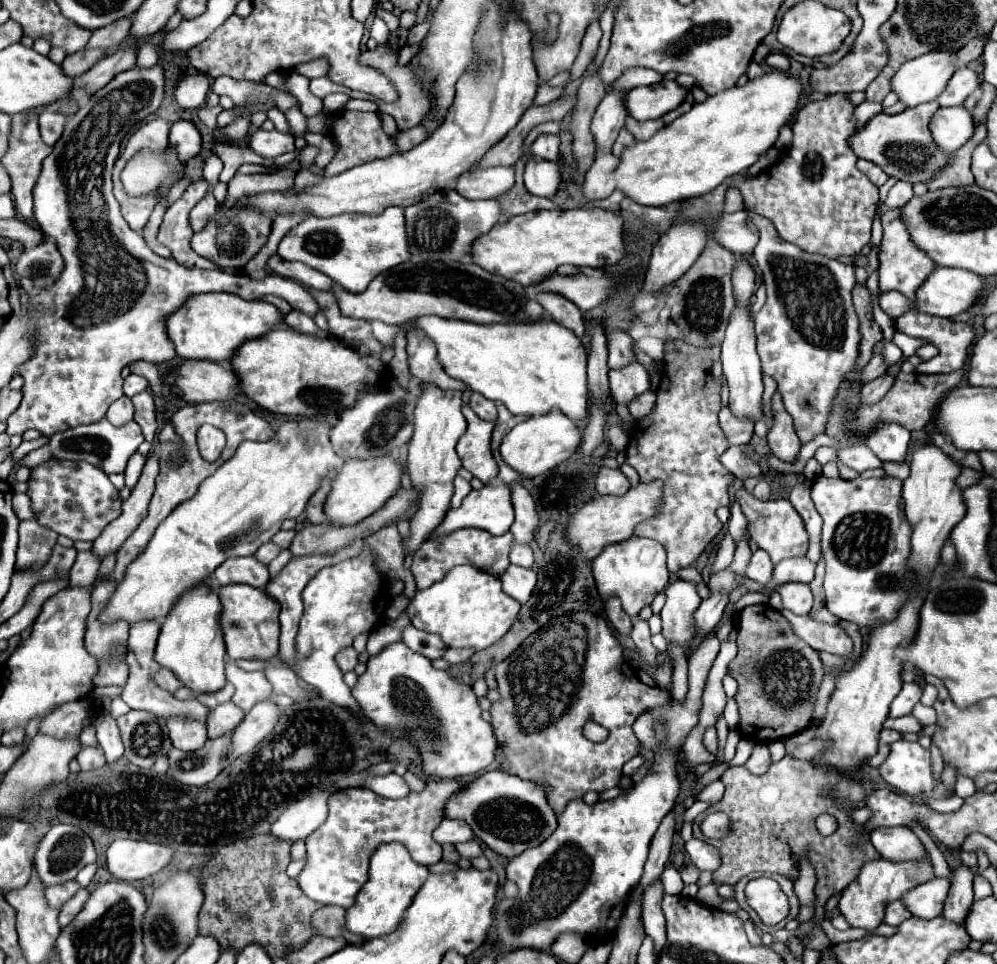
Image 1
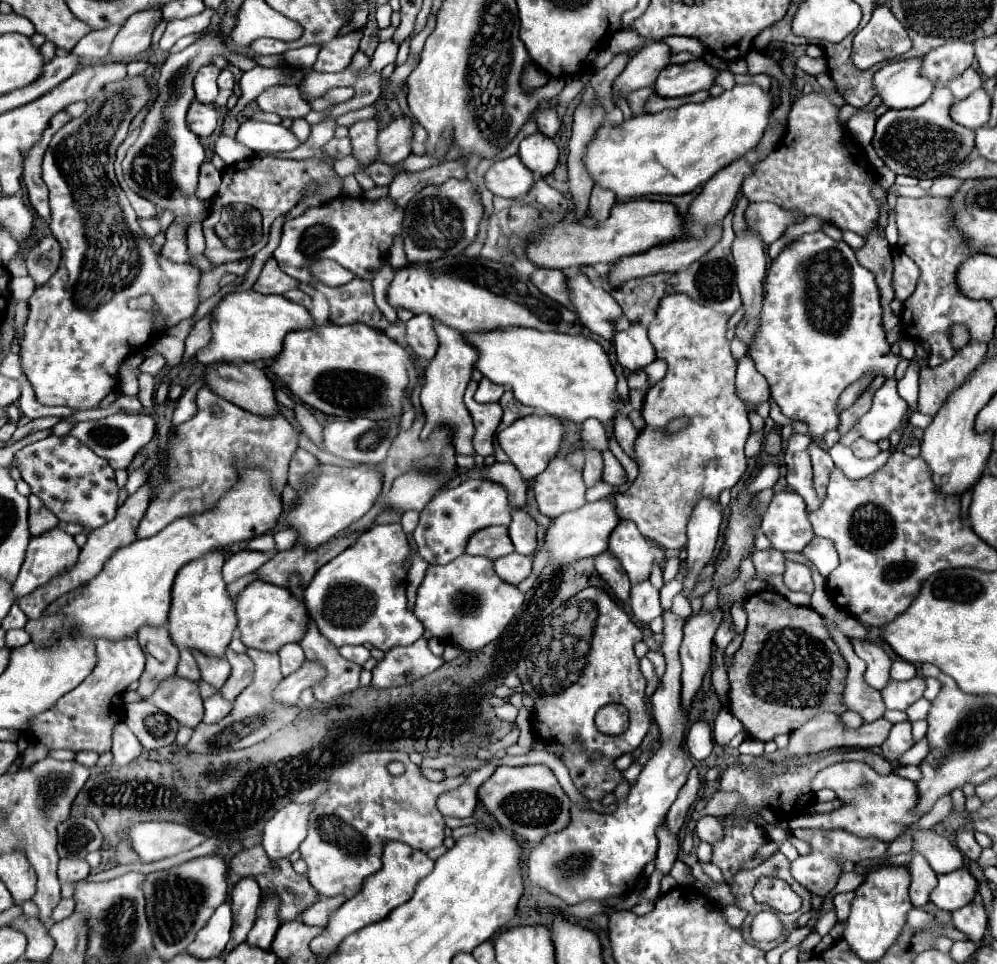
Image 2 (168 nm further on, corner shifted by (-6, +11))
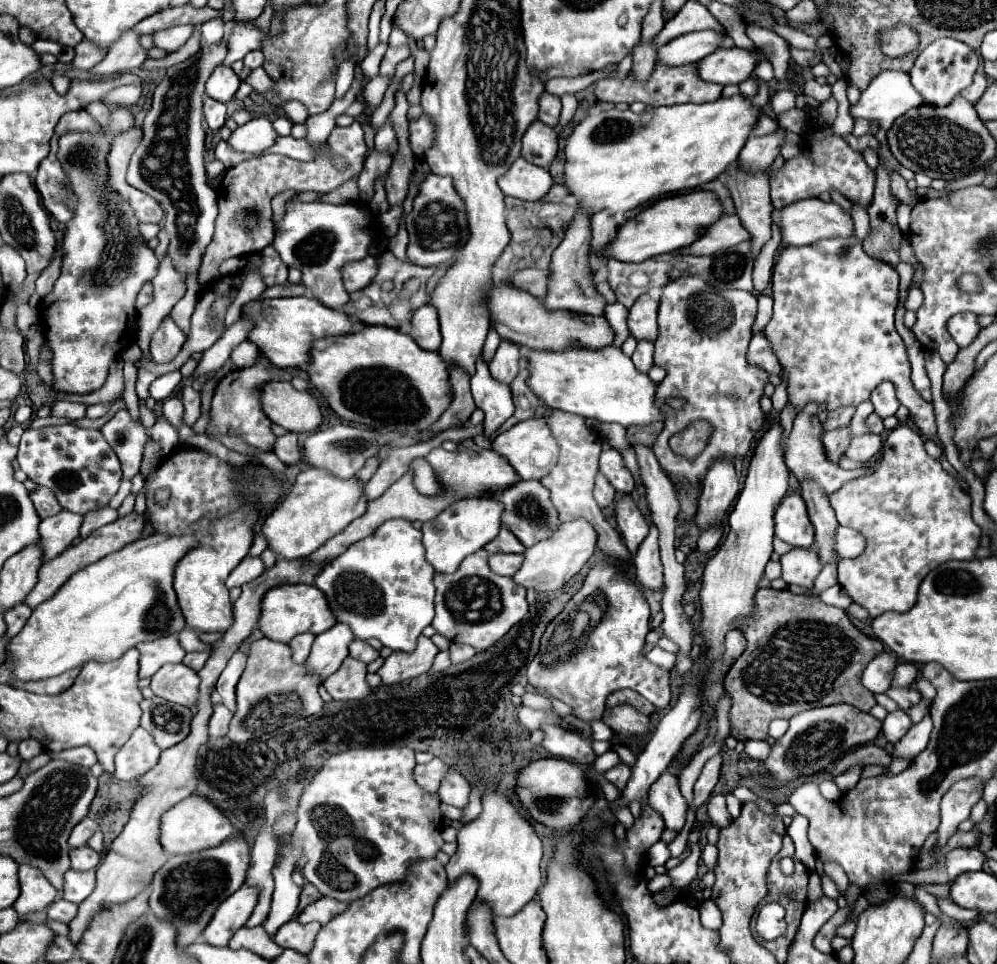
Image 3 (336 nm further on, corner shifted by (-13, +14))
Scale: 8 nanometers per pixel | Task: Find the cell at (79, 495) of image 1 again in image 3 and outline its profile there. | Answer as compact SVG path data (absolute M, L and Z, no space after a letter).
M57 425L25 429L17 461L21 471L35 483L49 487L63 509L85 515L91 509L105 507L117 493L121 467L111 445L103 441L99 429L81 429L77 425Z

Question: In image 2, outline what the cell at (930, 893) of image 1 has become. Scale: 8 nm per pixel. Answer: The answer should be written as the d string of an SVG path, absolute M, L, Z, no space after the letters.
M958 868L948 874L938 874L938 884L930 892L930 902L934 902L940 910L954 912L968 902L978 892L978 882L970 876L966 868Z

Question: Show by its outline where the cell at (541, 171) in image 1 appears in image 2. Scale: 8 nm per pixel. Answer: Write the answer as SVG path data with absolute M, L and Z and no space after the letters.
M536 132L520 142L518 156L524 162L524 166L530 168L534 174L538 172L540 176L548 176L558 166L560 154L558 154L558 146L554 144L552 138Z

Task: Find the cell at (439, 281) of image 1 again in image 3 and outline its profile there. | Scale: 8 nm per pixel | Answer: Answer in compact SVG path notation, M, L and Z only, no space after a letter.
M507 283L493 285L489 293L489 311L491 321L503 339L509 339L517 345L527 345L531 349L557 351L571 345L583 345L583 349L603 349L607 345L613 345L615 339L615 331L605 317L579 315L571 311L547 311L541 299L535 299L529 293L519 291Z

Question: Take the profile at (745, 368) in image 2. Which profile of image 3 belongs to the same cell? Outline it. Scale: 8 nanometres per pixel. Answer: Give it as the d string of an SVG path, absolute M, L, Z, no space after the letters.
M763 331L755 333L751 337L751 343L749 343L749 361L753 365L759 365L761 369L765 369L769 375L779 375L781 373L781 365L779 365L779 359L775 357L767 337Z

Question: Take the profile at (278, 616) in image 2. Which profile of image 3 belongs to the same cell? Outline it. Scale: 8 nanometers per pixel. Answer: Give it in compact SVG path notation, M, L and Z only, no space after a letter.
M281 585L263 597L261 603L261 617L259 617L259 629L263 631L265 637L279 641L279 643L289 643L295 635L299 633L313 633L319 635L335 625L335 615L331 613L331 607L327 605L327 597L321 589L315 585Z

